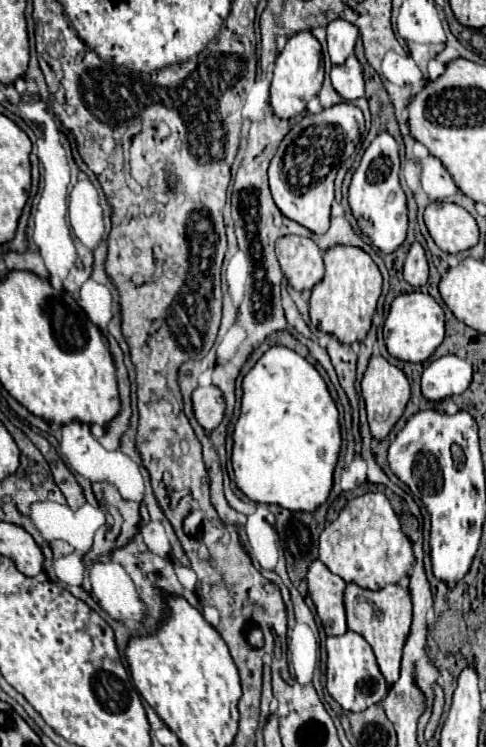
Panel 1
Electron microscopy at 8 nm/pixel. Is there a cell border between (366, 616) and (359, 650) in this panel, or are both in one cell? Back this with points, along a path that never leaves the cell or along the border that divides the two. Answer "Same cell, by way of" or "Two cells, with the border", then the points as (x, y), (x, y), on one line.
Two cells, with the border (349, 630), (359, 633), (368, 641), (376, 656), (378, 667), (389, 686)

